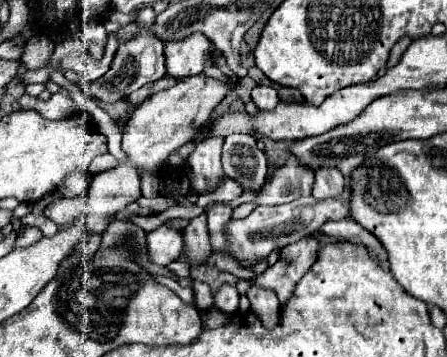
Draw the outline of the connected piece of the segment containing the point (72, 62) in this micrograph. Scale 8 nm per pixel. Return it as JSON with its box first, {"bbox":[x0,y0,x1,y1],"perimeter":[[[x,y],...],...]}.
{"bbox":[23,33,119,82],"perimeter":[[[114,33],[109,34],[106,48],[103,54],[103,60],[93,60],[87,52],[87,46],[79,38],[67,38],[61,44],[55,44],[55,50],[51,54],[51,60],[45,68],[39,70],[29,70],[23,76],[23,82],[49,82],[51,74],[55,70],[67,72],[73,70],[81,79],[89,82],[97,80],[109,70],[109,64],[113,60],[113,54],[117,51],[119,42]]]}

